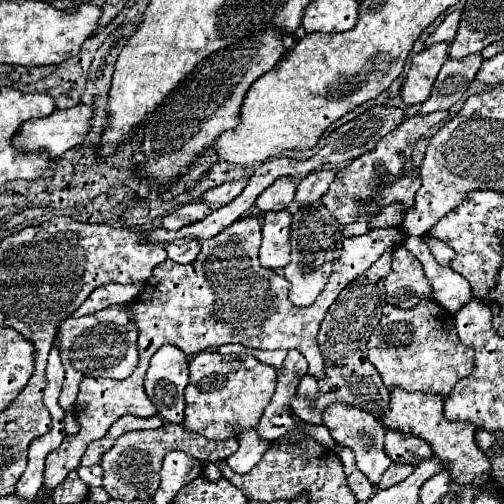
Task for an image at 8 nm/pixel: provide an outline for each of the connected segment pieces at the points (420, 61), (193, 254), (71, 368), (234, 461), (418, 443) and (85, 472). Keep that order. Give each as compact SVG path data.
M436 43L412 59L412 67L402 85L402 101L406 105L420 105L430 97L436 75L448 57L448 43Z
M184 243L184 245L166 245L164 247L168 251L168 259L172 259L174 263L192 263L198 257L200 245L198 243Z
M122 305L106 307L98 313L80 317L80 319L66 319L60 323L58 329L60 341L60 357L66 369L66 381L60 393L60 407L64 411L72 411L76 405L78 385L84 377L110 377L110 379L126 379L138 367L138 327Z
M246 429L238 435L240 447L234 455L230 455L226 459L228 467L234 473L248 473L264 455L264 451L268 449L268 441L262 441L256 433L256 429Z
M386 431L384 447L386 455L390 455L394 463L410 463L414 467L434 455L430 445L426 445L422 439L416 439L414 435L400 435L398 431Z
M92 465L92 467L78 467L78 475L84 483L88 483L90 487L100 487L102 485L102 467L100 465Z

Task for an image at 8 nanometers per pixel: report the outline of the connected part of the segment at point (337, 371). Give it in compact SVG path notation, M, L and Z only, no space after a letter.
M388 249L362 277L358 277L354 283L350 283L338 299L330 305L326 317L322 319L320 331L318 331L318 345L324 357L326 365L326 379L318 379L318 397L306 405L304 397L294 395L290 407L292 411L306 423L319 425L322 421L322 413L330 403L342 399L348 405L360 407L364 411L370 411L372 415L380 415L380 411L388 405L390 391L384 387L378 371L372 367L366 355L366 343L372 335L372 329L378 325L378 319L382 315L384 301L384 279L390 271L392 261L392 249Z

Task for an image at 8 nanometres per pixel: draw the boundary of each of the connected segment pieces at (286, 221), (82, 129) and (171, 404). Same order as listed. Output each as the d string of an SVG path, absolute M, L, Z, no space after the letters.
M270 211L262 223L260 263L266 269L282 269L290 261L290 219L288 211Z
M82 103L72 109L56 109L48 117L24 123L12 143L22 151L48 149L52 157L60 157L64 151L84 143L92 115L94 109Z
M164 345L150 361L150 367L144 377L144 389L148 399L156 405L160 415L169 423L179 424L184 419L184 387L188 385L186 355L170 345Z

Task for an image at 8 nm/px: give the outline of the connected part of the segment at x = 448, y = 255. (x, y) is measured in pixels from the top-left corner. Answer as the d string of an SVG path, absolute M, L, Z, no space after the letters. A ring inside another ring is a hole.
M424 235L424 243L430 247L432 255L438 259L438 263L442 265L450 265L450 259L454 257L454 251L450 247L446 247L446 243L430 237L430 235Z

